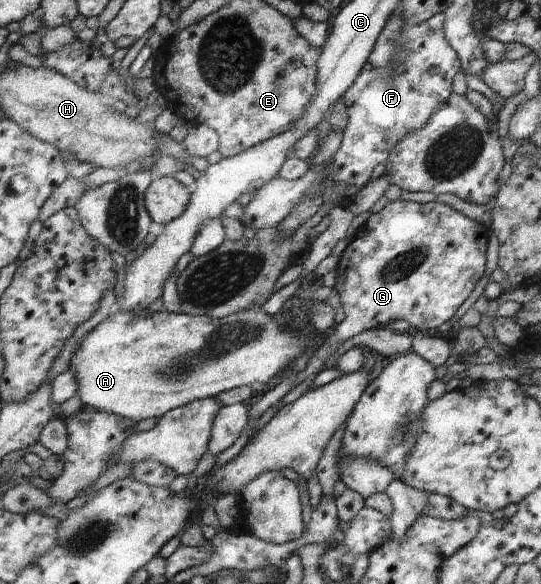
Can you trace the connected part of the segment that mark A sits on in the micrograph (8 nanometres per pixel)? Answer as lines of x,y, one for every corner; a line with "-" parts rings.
246,310
226,318
192,316
168,311
134,315
119,311
93,329
78,345
70,369
78,375
78,393
83,405
134,422
148,418
162,418
177,408
197,400
217,397
238,387
250,387
254,382
265,382
292,366
302,354
314,359
326,345
317,346
302,330
281,331
274,317
258,311

